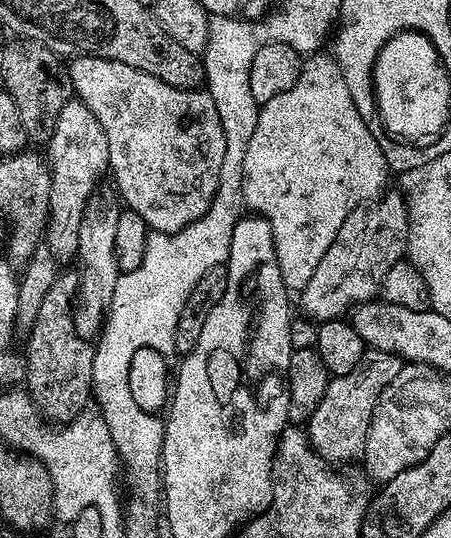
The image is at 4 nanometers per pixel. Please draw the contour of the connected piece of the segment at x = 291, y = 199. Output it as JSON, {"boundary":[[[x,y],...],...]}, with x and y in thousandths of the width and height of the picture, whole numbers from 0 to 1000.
{"boundary":[[[698,97],[685,102],[670,119],[667,138],[656,156],[639,164],[639,171],[621,171],[605,186],[579,191],[568,223],[568,245],[559,245],[559,260],[550,260],[550,283],[541,290],[541,327],[537,329],[537,372],[548,385],[554,383],[570,403],[583,405],[599,418],[599,441],[612,465],[612,483],[616,485],[616,509],[630,520],[636,541],[665,543],[692,520],[701,506],[701,491],[718,478],[718,468],[743,450],[745,433],[769,407],[772,394],[785,390],[814,375],[823,375],[840,366],[851,355],[851,342],[865,327],[865,314],[858,299],[851,297],[851,286],[843,277],[843,268],[818,243],[798,208],[780,188],[778,171],[772,156],[763,156],[758,130],[747,113],[723,97]]]}

